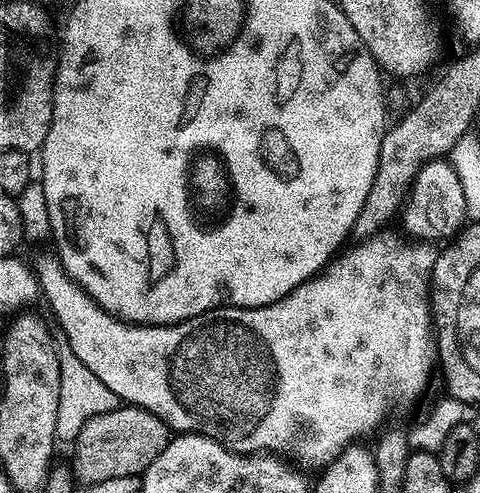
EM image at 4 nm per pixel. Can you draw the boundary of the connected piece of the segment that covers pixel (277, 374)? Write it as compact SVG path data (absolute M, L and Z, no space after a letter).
M378 234L369 240L358 243L339 262L334 261L318 276L312 276L304 284L298 284L288 296L269 306L256 308L232 308L224 306L203 312L180 324L133 324L106 312L83 287L71 277L54 251L39 252L33 259L33 271L39 278L39 291L42 299L47 299L59 328L63 331L65 344L97 376L97 378L119 396L124 405L144 408L157 418L161 418L175 434L198 434L208 436L231 448L235 452L266 452L287 454L296 452L311 464L326 466L337 459L346 448L359 438L359 434L378 426L391 400L398 396L415 396L423 391L431 378L431 371L437 365L437 345L435 329L431 319L431 271L435 265L436 251L425 246L406 248L399 241L386 234Z

